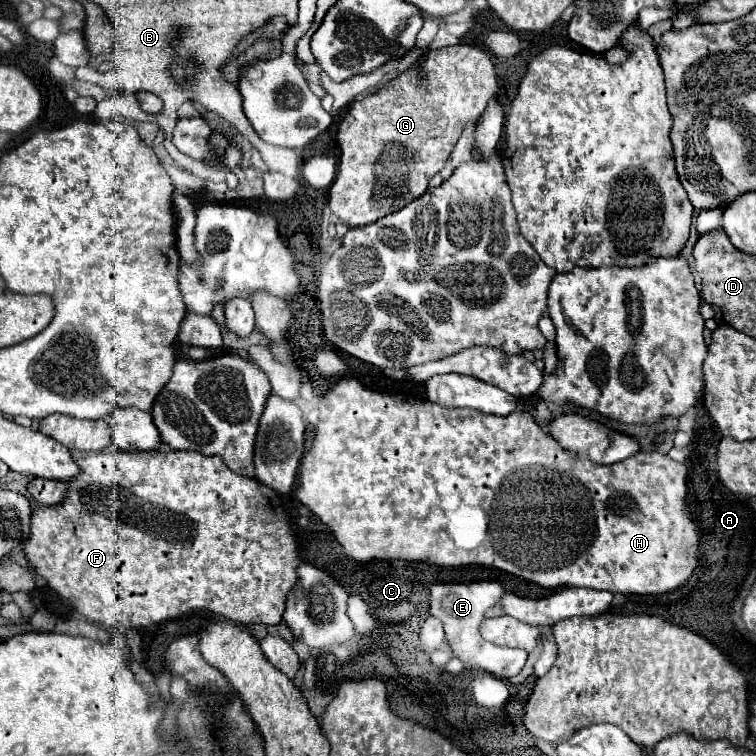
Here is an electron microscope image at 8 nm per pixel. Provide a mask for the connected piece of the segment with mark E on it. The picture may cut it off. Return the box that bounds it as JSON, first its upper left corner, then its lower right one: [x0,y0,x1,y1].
[430,582,528,680]

